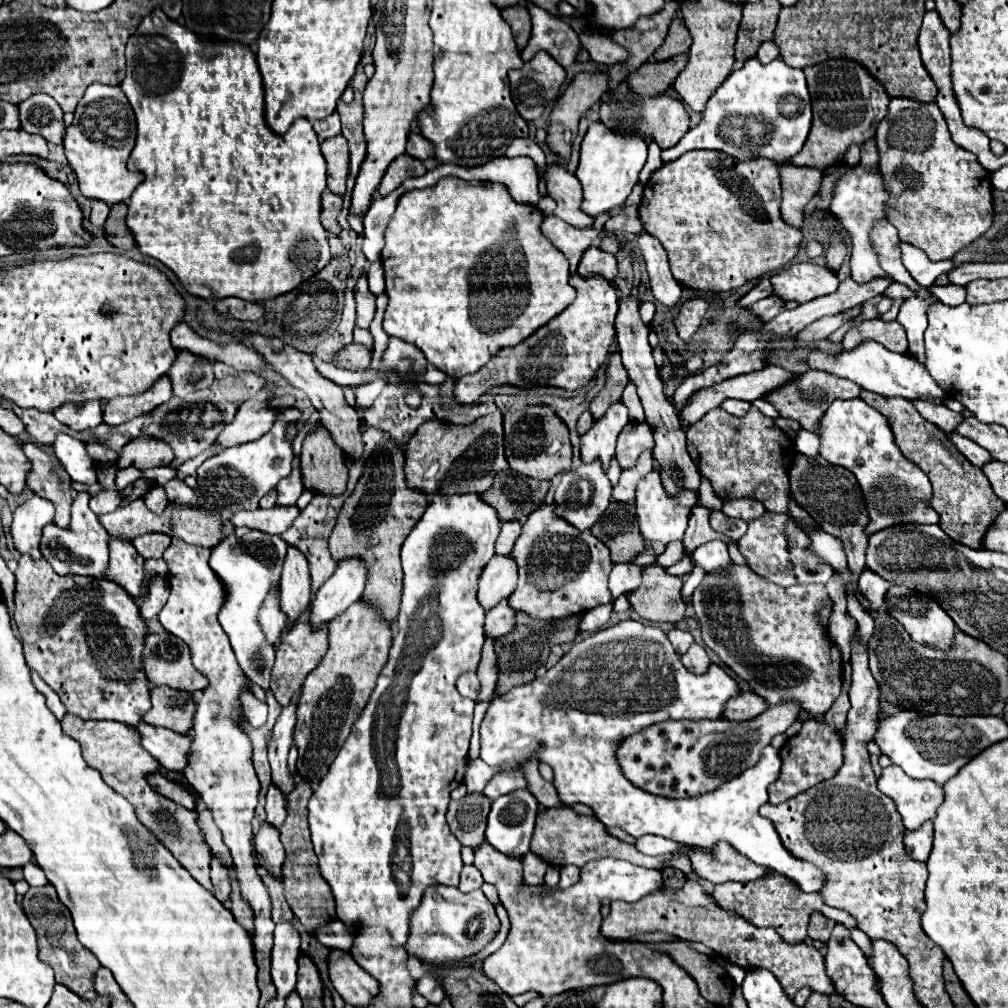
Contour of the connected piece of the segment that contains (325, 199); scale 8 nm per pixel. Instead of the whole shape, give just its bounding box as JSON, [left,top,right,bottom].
[321,189,343,235]

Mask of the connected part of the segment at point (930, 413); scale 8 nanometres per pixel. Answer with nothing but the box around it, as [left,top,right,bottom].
[915,401,963,433]

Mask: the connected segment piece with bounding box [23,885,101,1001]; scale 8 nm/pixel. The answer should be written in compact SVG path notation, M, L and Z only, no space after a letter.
M51 885L31 887L23 897L23 911L37 933L39 959L43 963L47 963L49 967L53 967L57 983L65 985L67 989L77 993L81 999L93 1001L97 997L97 993L93 989L93 975L101 965L99 965L99 961L95 961L91 951L83 949L83 945L79 943L71 915L67 911L67 907L61 905L61 901L57 899L55 889Z

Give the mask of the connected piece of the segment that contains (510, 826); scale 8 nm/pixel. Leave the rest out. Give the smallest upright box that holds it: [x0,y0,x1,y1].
[485,789,539,859]

